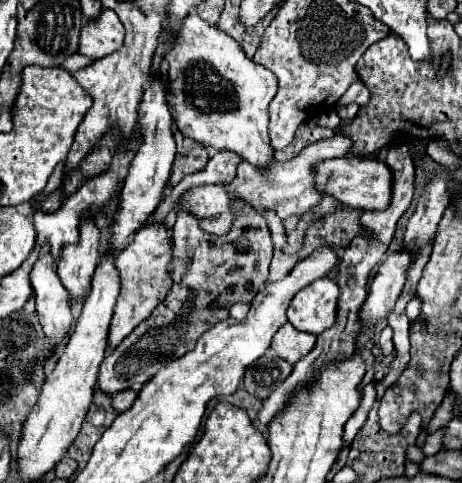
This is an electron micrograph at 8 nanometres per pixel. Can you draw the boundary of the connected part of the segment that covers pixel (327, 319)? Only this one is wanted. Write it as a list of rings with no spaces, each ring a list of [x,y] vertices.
[[[319,278],[311,282],[293,298],[287,310],[289,322],[297,330],[305,330],[311,334],[321,334],[331,328],[337,318],[337,302],[341,290],[339,284],[331,278]]]

